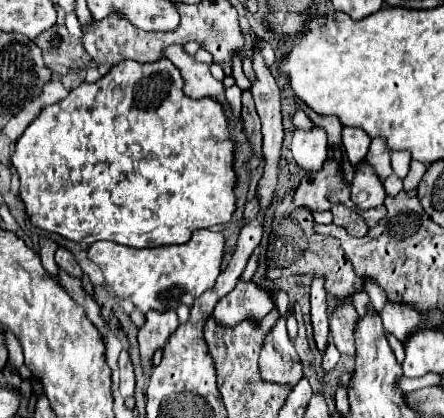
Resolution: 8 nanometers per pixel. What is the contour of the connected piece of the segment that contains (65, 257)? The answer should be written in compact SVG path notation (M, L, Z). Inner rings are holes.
M59 246L57 248L57 252L55 252L55 262L63 268L63 270L67 270L71 276L79 276L81 278L81 268L75 264L75 258L73 258L73 254L67 250L67 248L63 248L63 246Z

